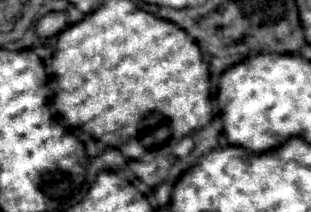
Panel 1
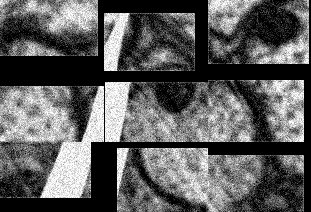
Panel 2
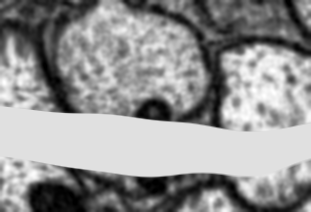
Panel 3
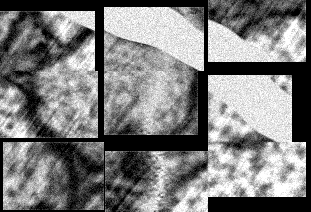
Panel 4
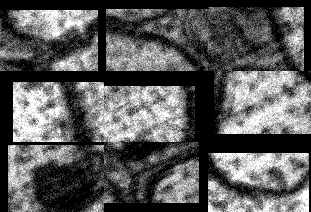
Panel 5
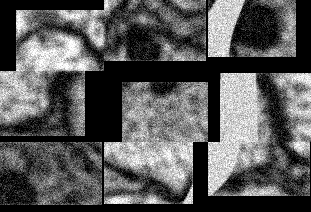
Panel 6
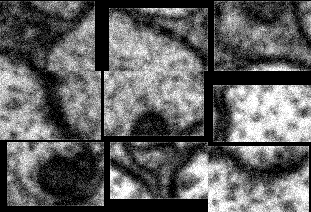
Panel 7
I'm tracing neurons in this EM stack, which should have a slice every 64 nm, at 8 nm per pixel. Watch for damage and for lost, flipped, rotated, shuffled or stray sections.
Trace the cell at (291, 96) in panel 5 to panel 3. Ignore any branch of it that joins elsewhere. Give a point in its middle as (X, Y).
(273, 99)

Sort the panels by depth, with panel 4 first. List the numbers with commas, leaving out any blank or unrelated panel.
4, 1, 2, 7, 3, 6, 5

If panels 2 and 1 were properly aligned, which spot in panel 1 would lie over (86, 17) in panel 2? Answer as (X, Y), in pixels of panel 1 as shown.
(212, 178)

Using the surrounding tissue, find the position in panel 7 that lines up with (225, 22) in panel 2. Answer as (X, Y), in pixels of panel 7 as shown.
(114, 175)

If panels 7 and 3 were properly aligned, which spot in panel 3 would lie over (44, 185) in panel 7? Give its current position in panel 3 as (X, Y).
(38, 206)

